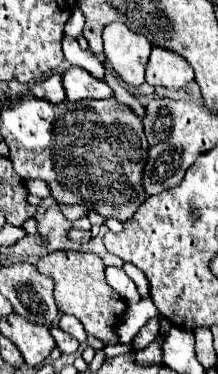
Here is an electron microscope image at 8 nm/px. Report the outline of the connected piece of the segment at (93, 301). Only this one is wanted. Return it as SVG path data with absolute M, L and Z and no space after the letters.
M52 251L38 261L38 271L54 281L54 299L58 303L60 313L68 313L78 317L86 333L102 339L108 345L118 345L118 323L126 311L126 303L120 303L120 295L106 283L104 263L94 253L82 251Z

